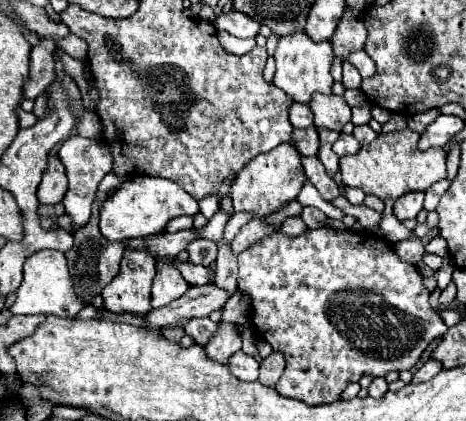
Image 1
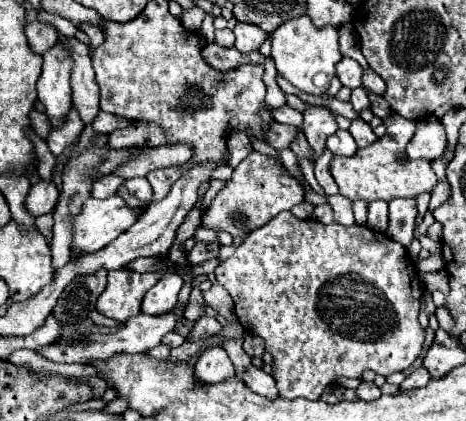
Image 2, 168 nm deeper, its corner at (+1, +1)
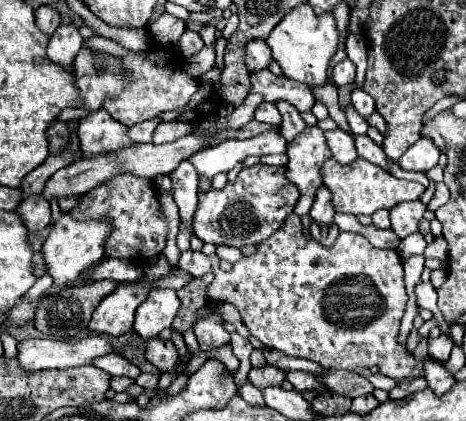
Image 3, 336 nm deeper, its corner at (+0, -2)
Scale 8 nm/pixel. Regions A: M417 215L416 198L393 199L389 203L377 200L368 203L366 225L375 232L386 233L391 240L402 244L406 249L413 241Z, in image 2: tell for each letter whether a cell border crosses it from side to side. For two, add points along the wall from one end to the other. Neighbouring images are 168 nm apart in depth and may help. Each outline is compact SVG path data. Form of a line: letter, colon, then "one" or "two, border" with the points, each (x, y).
A: two, border (388, 203), (387, 218), (386, 232)

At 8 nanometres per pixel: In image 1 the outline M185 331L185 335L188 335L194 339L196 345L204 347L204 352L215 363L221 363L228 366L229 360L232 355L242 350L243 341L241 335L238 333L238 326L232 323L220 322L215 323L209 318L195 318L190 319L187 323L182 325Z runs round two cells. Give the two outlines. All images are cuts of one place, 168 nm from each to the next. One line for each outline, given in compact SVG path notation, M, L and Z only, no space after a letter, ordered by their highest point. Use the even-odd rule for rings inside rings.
M209 318L190 319L182 326L185 335L192 337L196 345L204 348L206 348L212 337L216 335L216 332L219 331L219 323L215 323Z
M220 322L219 331L212 337L204 352L215 363L228 366L232 355L242 350L243 341L238 333L238 326Z

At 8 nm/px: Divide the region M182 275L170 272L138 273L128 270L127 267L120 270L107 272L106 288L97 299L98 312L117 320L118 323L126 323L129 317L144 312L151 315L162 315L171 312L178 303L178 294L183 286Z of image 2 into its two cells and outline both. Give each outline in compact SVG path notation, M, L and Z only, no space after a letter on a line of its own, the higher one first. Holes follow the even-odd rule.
M127 267L108 271L106 288L97 299L96 309L107 318L126 323L129 317L141 313L145 294L165 273L138 273Z
M165 273L145 294L141 304L141 312L151 315L162 315L171 312L178 303L178 294L183 286L182 275Z

